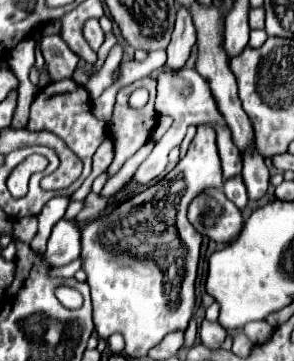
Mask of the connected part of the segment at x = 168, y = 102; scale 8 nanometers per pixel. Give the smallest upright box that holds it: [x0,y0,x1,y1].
[133,69,225,185]

